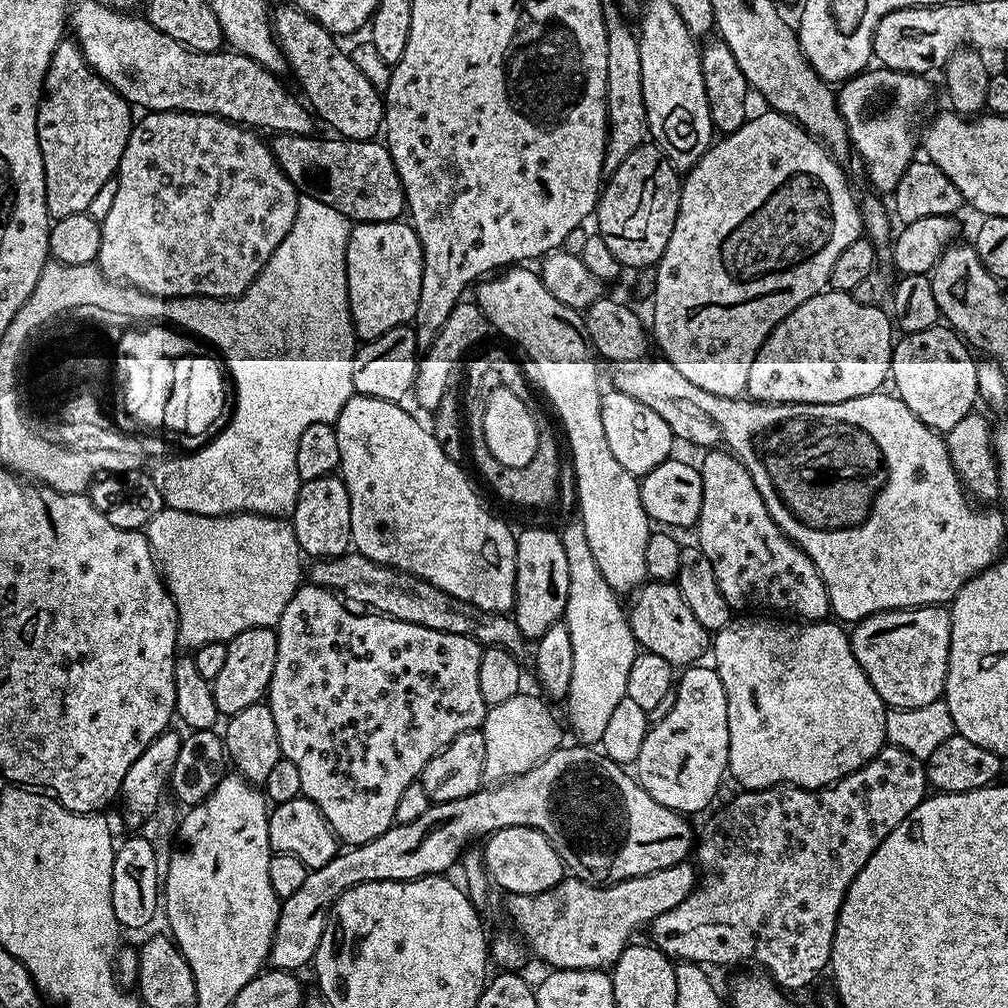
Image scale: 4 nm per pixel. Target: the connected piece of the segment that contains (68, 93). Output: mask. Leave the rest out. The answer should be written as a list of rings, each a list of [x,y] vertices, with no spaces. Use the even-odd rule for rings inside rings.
[[[75,39],[61,40],[48,67],[40,109],[36,115],[42,166],[46,174],[46,206],[49,217],[61,220],[70,214],[87,212],[90,202],[98,195],[98,190],[102,190],[102,186],[106,186],[106,182],[119,172],[122,150],[126,150],[126,142],[132,133],[132,112],[134,113],[133,105],[123,100],[86,62]]]

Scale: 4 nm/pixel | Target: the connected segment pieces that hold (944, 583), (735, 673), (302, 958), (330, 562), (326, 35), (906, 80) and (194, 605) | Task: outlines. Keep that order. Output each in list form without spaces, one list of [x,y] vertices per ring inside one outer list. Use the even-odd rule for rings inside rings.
[[[641,358],[630,363],[615,365],[611,369],[613,371],[611,387],[622,394],[630,394],[630,398],[642,402],[642,406],[650,406],[650,410],[654,410],[658,418],[668,423],[677,441],[685,440],[688,444],[697,444],[700,450],[712,450],[719,446],[737,456],[740,464],[746,466],[754,486],[758,486],[758,494],[762,494],[762,502],[770,518],[774,518],[777,526],[784,531],[784,535],[807,554],[810,562],[814,562],[816,572],[826,586],[831,615],[837,621],[859,622],[879,612],[892,612],[895,608],[947,605],[971,576],[977,576],[983,568],[989,568],[1001,555],[1000,543],[1004,540],[1003,518],[996,512],[983,512],[980,509],[983,507],[974,506],[950,462],[944,445],[944,436],[928,428],[926,422],[918,422],[910,406],[903,404],[899,396],[895,394],[887,396],[887,391],[881,390],[874,394],[866,394],[862,398],[850,398],[846,402],[833,404],[761,404],[751,398],[731,400],[706,394],[706,390],[694,386],[694,382],[682,378],[682,374],[678,374],[678,370],[674,370],[672,363],[666,359],[648,359]]]
[[[733,618],[725,628],[715,633],[710,644],[710,656],[714,661],[716,673],[722,678],[722,686],[726,690],[726,706],[728,707],[728,772],[740,783],[744,790],[753,788],[775,788],[782,784],[790,784],[793,788],[826,788],[856,772],[866,762],[870,762],[886,746],[886,718],[889,709],[884,700],[874,690],[868,675],[862,670],[858,658],[852,649],[852,642],[847,631],[843,632],[836,622],[796,622],[800,624],[779,624],[776,620],[739,620]]]
[[[561,746],[550,753],[540,764],[525,773],[512,776],[503,782],[481,787],[480,791],[454,802],[432,804],[420,818],[405,824],[397,823],[378,838],[365,844],[354,844],[337,851],[326,866],[311,869],[302,887],[290,898],[282,901],[278,926],[274,930],[272,949],[268,955],[271,967],[295,973],[316,959],[316,951],[322,942],[326,922],[330,918],[338,897],[346,890],[366,882],[383,880],[417,880],[423,876],[439,876],[447,868],[457,867],[471,840],[487,838],[493,832],[510,826],[534,828],[546,837],[560,855],[565,869],[575,879],[588,884],[617,884],[630,878],[654,874],[675,864],[685,863],[694,848],[694,832],[685,817],[672,808],[662,806],[646,794],[640,781],[625,765],[615,764],[603,751],[592,746]]]
[[[352,550],[342,556],[320,558],[312,569],[307,569],[306,576],[319,588],[339,594],[349,605],[359,606],[373,613],[398,618],[402,622],[414,622],[418,626],[426,626],[430,630],[442,630],[450,634],[462,634],[479,640],[481,645],[492,646],[497,643],[496,628],[487,624],[480,609],[471,604],[463,604],[450,594],[438,590],[430,582],[408,572],[400,572],[397,568],[389,568],[386,564],[375,564],[370,558],[361,556]]]
[[[284,2],[277,12],[275,9],[271,18],[272,31],[284,52],[284,61],[290,72],[292,68],[296,75],[301,88],[299,91],[311,111],[319,119],[321,116],[336,131],[333,133],[337,137],[345,140],[377,139],[384,128],[384,97],[381,89],[370,86],[370,78],[364,77],[362,70],[354,67],[351,55],[336,45],[339,44],[337,37],[290,2]]]
[[[872,66],[859,76],[843,81],[839,89],[838,103],[848,127],[848,139],[854,152],[868,163],[868,176],[877,193],[895,192],[898,178],[902,178],[906,166],[917,155],[918,140],[912,137],[912,127],[925,119],[924,111],[932,100],[928,80],[924,74]]]
[[[165,506],[146,529],[152,555],[174,598],[180,619],[179,643],[188,650],[210,642],[233,640],[242,630],[270,628],[280,623],[282,610],[302,584],[302,553],[291,523],[278,516],[240,512],[235,516],[203,516]]]

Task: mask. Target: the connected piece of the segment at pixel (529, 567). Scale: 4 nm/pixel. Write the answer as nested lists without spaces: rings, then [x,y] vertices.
[[[524,528],[518,532],[516,536],[516,603],[514,605],[514,617],[516,616],[516,628],[525,636],[529,642],[539,640],[542,634],[546,634],[546,630],[550,630],[550,626],[561,623],[564,619],[564,611],[566,610],[567,592],[570,590],[570,574],[567,572],[566,551],[560,541],[561,533],[559,531],[551,532],[548,528]]]

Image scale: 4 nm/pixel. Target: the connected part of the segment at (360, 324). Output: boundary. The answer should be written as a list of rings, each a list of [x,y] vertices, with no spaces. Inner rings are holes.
[[[403,219],[387,220],[377,224],[357,223],[352,229],[346,246],[346,286],[348,287],[348,309],[357,337],[367,342],[394,330],[403,324],[411,325],[416,319],[418,294],[422,290],[424,255],[415,228]]]

